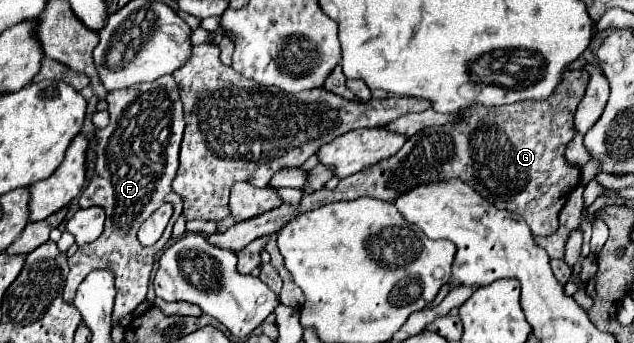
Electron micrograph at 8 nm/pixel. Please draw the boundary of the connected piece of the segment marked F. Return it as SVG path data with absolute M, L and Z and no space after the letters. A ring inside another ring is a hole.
M171 75L155 79L151 85L141 83L135 87L111 91L107 95L109 103L109 125L105 129L95 129L97 139L97 161L95 175L91 177L87 189L79 197L79 207L87 209L99 205L107 213L105 231L99 239L89 245L79 247L69 257L69 277L63 289L63 299L73 303L79 283L95 269L111 269L115 273L115 309L113 325L137 309L137 305L147 295L147 283L153 269L155 253L171 238L175 219L181 215L183 199L171 189L171 183L179 167L179 145L185 129L183 107L179 99L179 87ZM163 203L173 205L171 217L162 237L153 247L143 247L137 243L139 225L157 211Z

